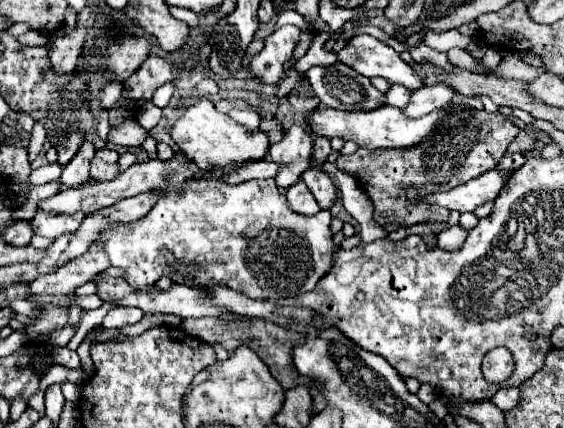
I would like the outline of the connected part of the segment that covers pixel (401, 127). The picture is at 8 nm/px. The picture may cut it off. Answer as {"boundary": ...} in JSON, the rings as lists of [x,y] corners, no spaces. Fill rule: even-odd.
{"boundary":[[[379,107],[373,111],[339,111],[339,109],[313,109],[305,115],[309,129],[315,135],[333,139],[341,137],[343,141],[355,141],[359,147],[365,149],[387,149],[387,147],[413,147],[419,141],[423,141],[431,131],[435,129],[435,123],[447,113],[447,109],[433,111],[429,115],[423,115],[419,119],[407,119],[401,109],[395,107]]]}

